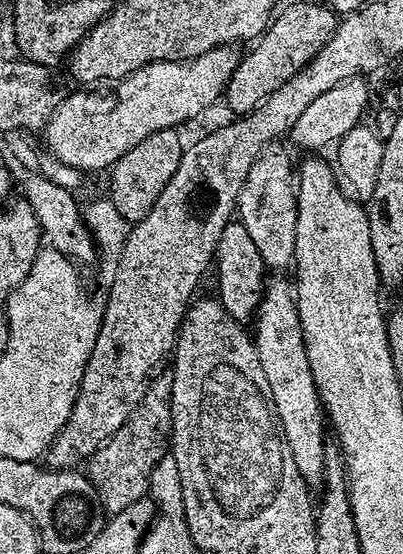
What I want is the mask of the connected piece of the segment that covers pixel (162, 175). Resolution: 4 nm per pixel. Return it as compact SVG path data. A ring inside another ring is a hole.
M175 129L157 131L149 135L149 139L141 139L141 143L133 147L133 151L125 151L125 155L121 155L118 163L111 166L109 200L129 223L145 219L153 203L157 203L157 195L165 191L165 183L173 179L173 171L177 171L177 163L181 163L181 155L185 148L185 141L182 141L177 134Z

